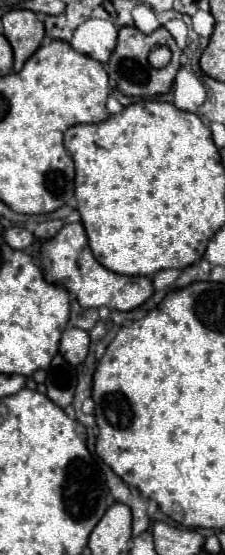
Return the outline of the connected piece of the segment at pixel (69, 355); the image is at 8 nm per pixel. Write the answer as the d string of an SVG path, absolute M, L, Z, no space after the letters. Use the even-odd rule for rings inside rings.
M67 328L67 330L63 332L59 352L61 352L61 356L63 356L69 364L77 366L77 364L81 364L81 362L87 358L89 342L91 342L91 340L89 340L89 334L87 334L85 330L81 330L81 328Z

